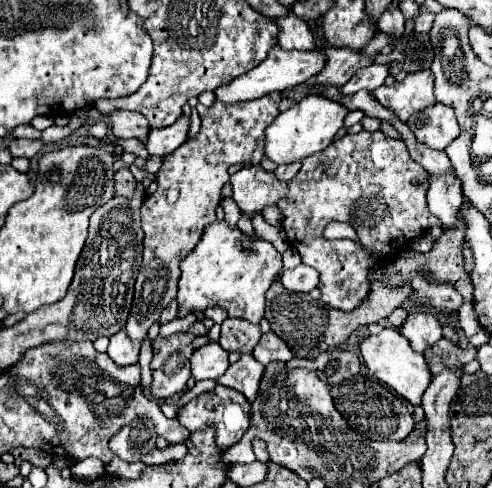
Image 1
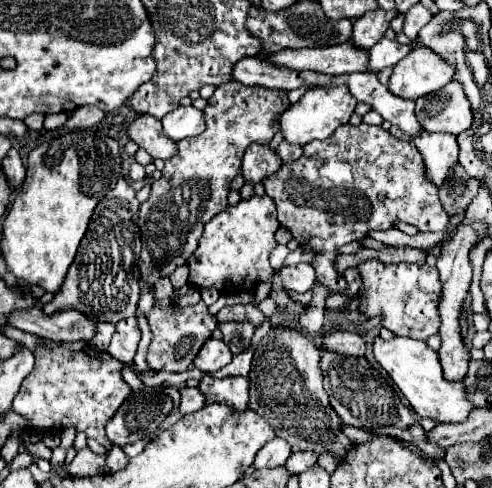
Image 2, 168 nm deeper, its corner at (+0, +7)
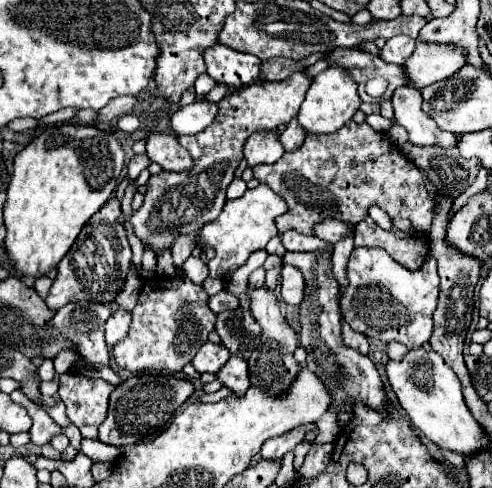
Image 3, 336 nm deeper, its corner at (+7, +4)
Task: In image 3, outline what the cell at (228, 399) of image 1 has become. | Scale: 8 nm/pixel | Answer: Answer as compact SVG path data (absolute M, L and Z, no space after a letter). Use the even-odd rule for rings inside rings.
M232 355L228 359L228 363L220 369L220 373L216 375L228 389L232 389L232 393L236 395L244 395L250 387L250 375L248 375L248 363L242 357Z

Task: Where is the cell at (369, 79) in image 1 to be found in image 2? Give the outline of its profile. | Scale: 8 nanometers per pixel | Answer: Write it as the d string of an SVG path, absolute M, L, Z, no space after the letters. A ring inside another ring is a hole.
M383 38L379 44L375 44L375 48L369 50L369 72L379 72L385 66L395 66L411 52L411 48L413 44L399 44Z

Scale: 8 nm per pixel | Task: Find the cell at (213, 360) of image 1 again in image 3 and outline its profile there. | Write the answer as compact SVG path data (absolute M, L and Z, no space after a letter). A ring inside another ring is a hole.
M206 341L200 347L200 351L196 353L196 357L192 359L192 365L200 373L212 373L212 375L216 375L224 367L224 363L228 361L228 357L230 357L230 351L224 345L216 345L216 343Z

